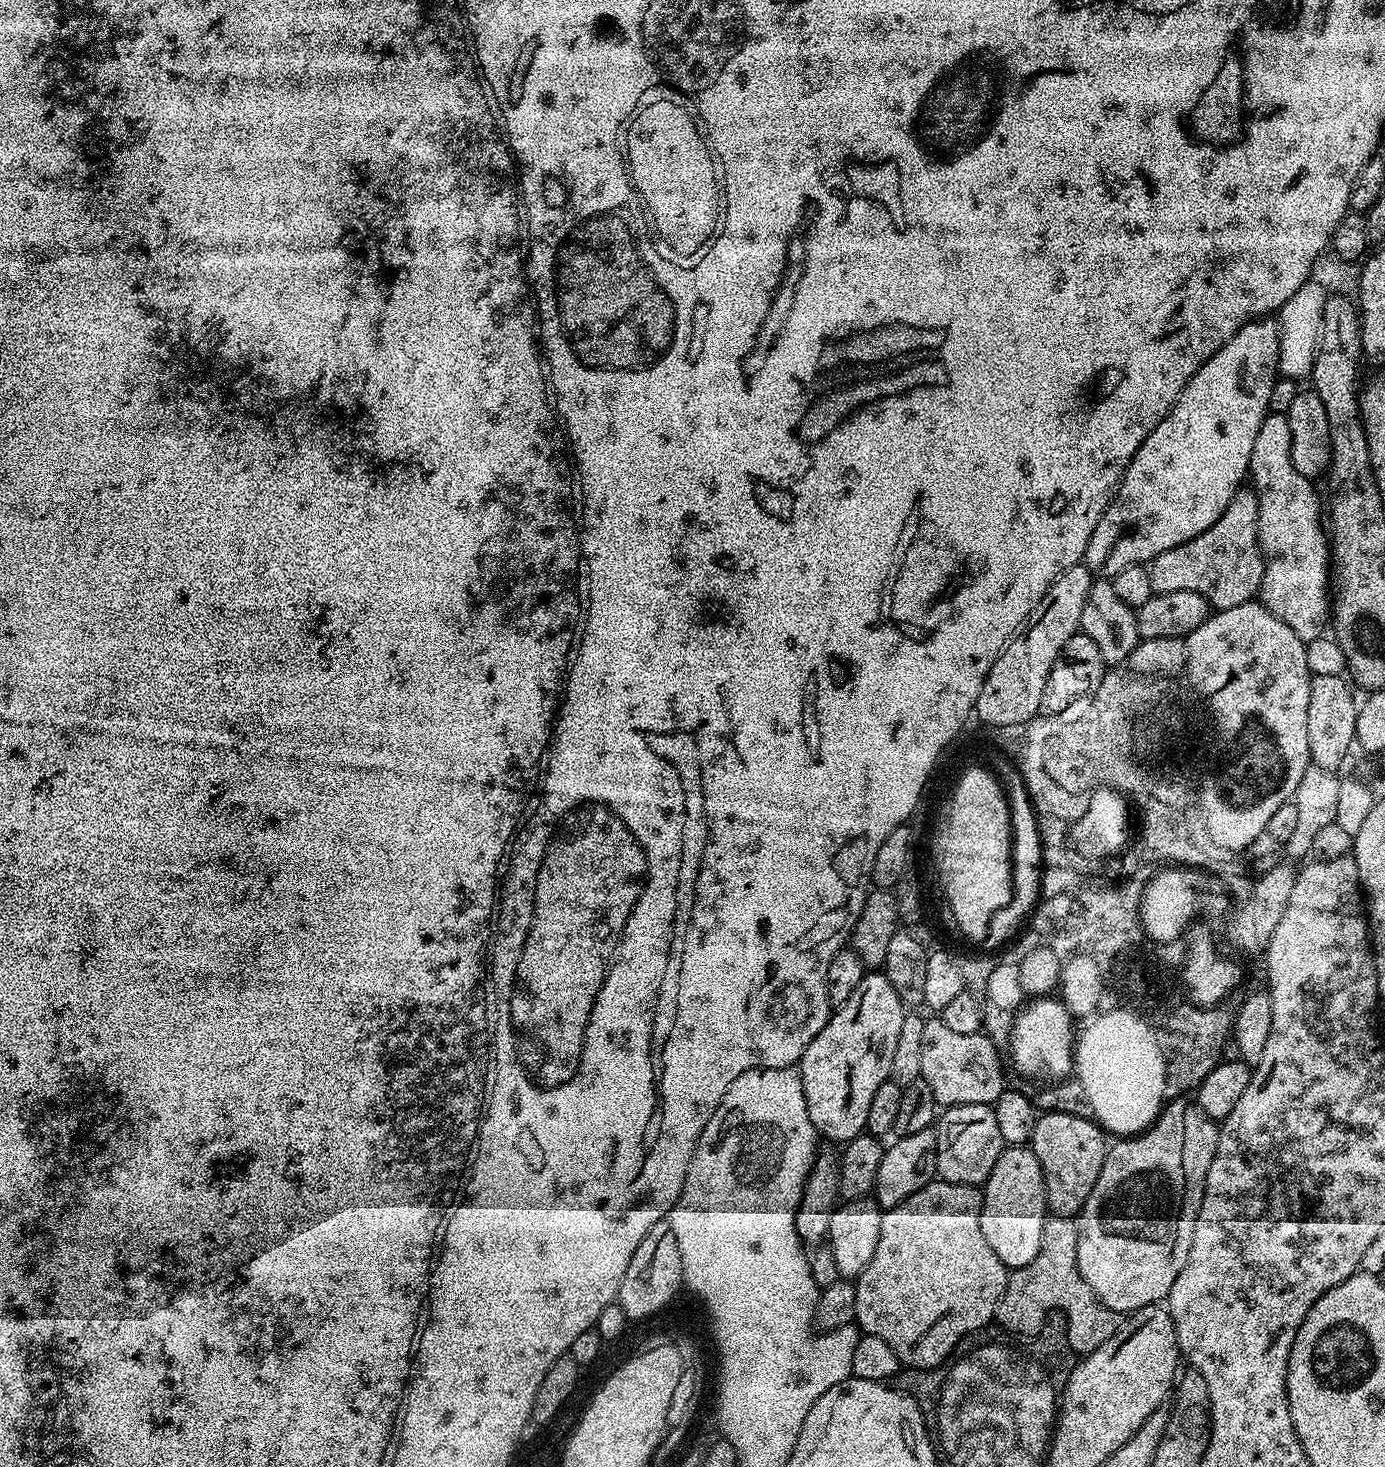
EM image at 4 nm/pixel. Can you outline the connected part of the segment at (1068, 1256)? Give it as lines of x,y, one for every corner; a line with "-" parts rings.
1049,1215
1042,1226
1042,1246
1034,1254
1034,1262
1009,1271
1006,1290
996,1307
995,1323
1006,1332
1032,1332
1040,1324
1040,1316
1048,1312
1048,1304
1068,1308
1068,1325
1076,1348
1098,1350
1102,1342
1116,1336
1122,1320
1117,1312
1105,1306
1086,1286
1086,1278
1078,1270
1078,1226
1071,1216

